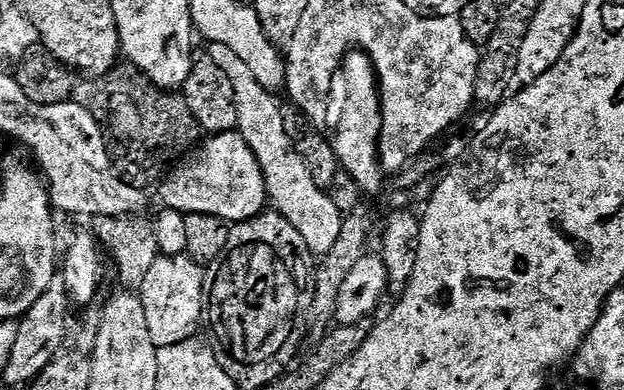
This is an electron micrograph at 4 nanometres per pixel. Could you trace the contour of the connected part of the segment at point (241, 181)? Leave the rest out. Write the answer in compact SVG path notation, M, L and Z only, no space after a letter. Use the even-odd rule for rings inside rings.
M222 129L215 135L218 136L205 145L200 159L192 160L182 169L173 170L161 180L162 188L158 191L162 198L161 206L184 216L208 213L212 217L225 219L231 225L242 223L245 219L255 219L268 203L260 165L248 141L237 130Z

